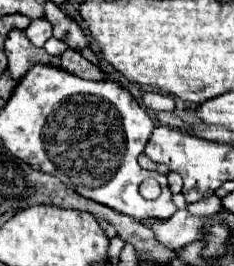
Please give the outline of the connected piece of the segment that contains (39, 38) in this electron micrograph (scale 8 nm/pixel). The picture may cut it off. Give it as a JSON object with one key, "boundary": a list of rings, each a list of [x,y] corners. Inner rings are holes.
{"boundary":[[[32,19],[30,25],[28,25],[28,31],[26,31],[28,39],[32,43],[36,43],[38,47],[42,47],[50,37],[52,37],[52,27],[48,21],[42,21],[42,19]]]}

